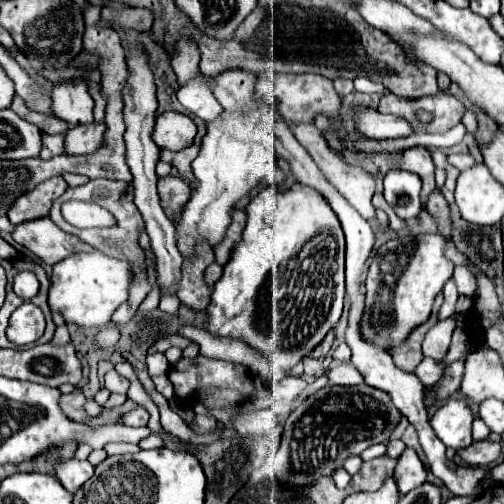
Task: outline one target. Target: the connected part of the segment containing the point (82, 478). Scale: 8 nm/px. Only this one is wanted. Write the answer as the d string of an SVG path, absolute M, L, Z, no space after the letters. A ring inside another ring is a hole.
M76 458L56 460L54 470L56 470L58 480L64 484L64 488L72 494L80 488L80 484L84 484L94 474L94 466L90 462L76 460Z

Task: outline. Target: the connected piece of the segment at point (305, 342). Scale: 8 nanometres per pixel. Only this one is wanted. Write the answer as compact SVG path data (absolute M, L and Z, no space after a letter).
M294 182L290 188L268 186L268 188L260 190L250 200L250 204L246 206L246 216L248 216L248 220L246 220L246 228L242 232L242 240L232 250L232 258L224 266L222 278L212 288L212 302L208 306L208 310L206 310L208 312L208 332L212 332L216 336L230 336L230 338L244 340L252 348L260 350L266 358L274 352L276 354L276 360L284 360L284 354L286 354L288 356L288 362L282 362L282 364L284 366L288 364L288 370L290 370L302 358L306 358L314 350L314 346L320 344L320 340L326 336L326 332L330 328L334 328L336 322L342 316L342 300L344 300L344 232L342 232L342 226L340 226L338 216L334 214L334 210L326 202L326 198L316 188L306 186L306 184L300 184L300 182Z

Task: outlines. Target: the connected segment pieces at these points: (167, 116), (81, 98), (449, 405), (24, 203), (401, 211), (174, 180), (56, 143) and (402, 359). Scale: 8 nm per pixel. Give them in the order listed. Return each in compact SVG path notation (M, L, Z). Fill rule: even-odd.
M164 112L156 118L152 140L158 148L166 148L172 152L184 150L192 144L196 136L196 124L180 112Z
M74 78L72 82L56 84L52 88L52 110L54 114L68 122L68 126L80 126L92 122L92 108L94 100L88 92L88 84L80 78Z
M448 398L448 402L436 410L430 424L444 446L460 450L472 444L472 420L474 412L466 400Z
M56 176L56 178L42 182L32 192L22 194L22 198L18 198L16 204L8 212L10 222L16 226L16 224L22 224L22 222L30 222L30 220L48 216L52 202L58 196L62 196L66 192L66 188L68 188L68 184L64 182L64 178Z
M388 170L384 174L384 198L402 220L410 220L420 214L420 188L422 180L418 174L404 170Z
M164 176L158 178L158 194L162 200L162 208L168 216L172 216L172 210L178 210L188 202L190 186L178 176Z
M44 134L42 140L44 140L42 152L40 152L40 158L42 158L42 160L54 158L54 156L58 156L58 154L64 154L64 134L56 134L56 136Z
M440 293L435 298L430 320L428 320L426 324L418 326L418 328L408 336L408 340L406 340L402 346L398 346L398 348L392 350L392 358L394 358L394 362L396 362L396 366L398 366L400 370L412 372L412 370L420 364L420 360L422 360L422 340L424 340L424 334L439 321L438 313L442 303L443 295Z

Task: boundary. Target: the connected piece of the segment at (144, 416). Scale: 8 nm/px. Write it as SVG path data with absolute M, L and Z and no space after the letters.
M136 408L136 410L128 412L128 414L124 414L122 422L128 424L128 426L146 426L148 418L150 418L150 414L146 412L146 408Z

